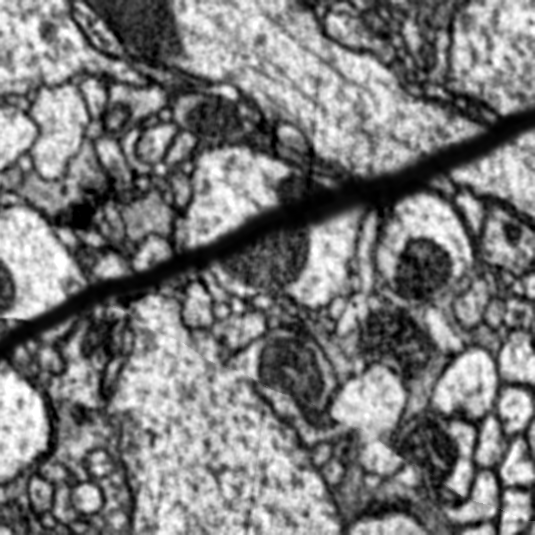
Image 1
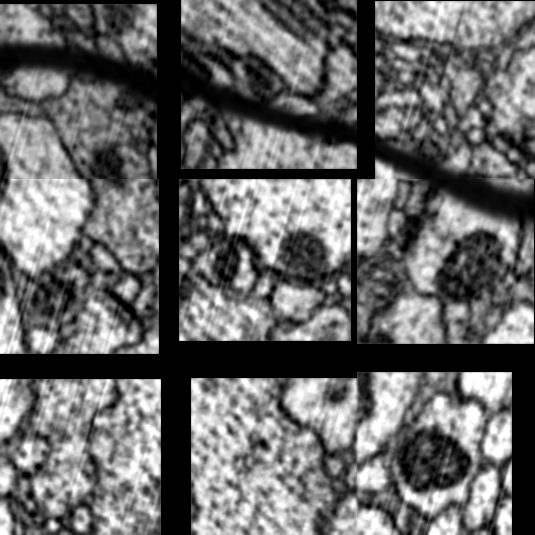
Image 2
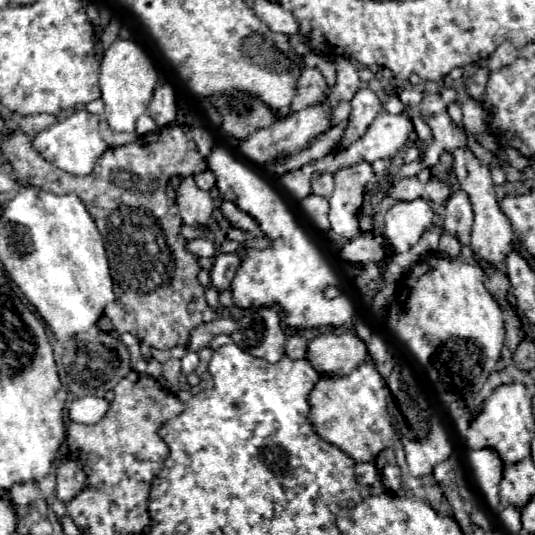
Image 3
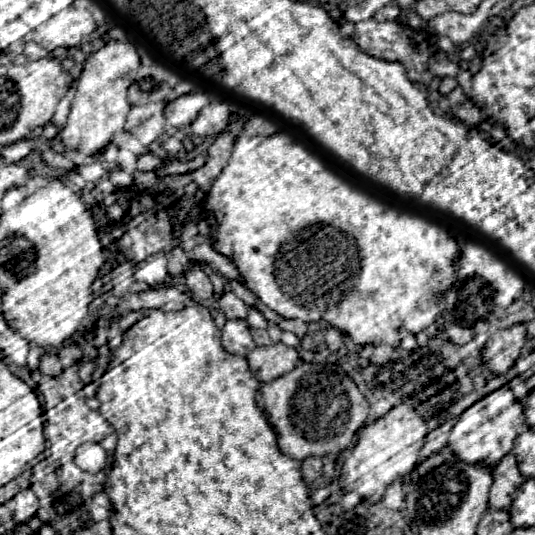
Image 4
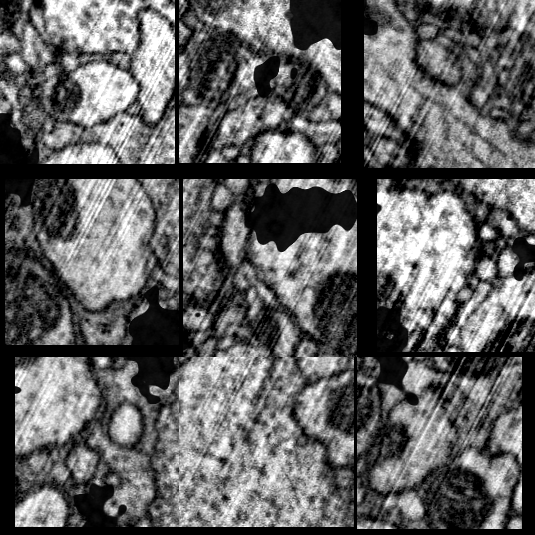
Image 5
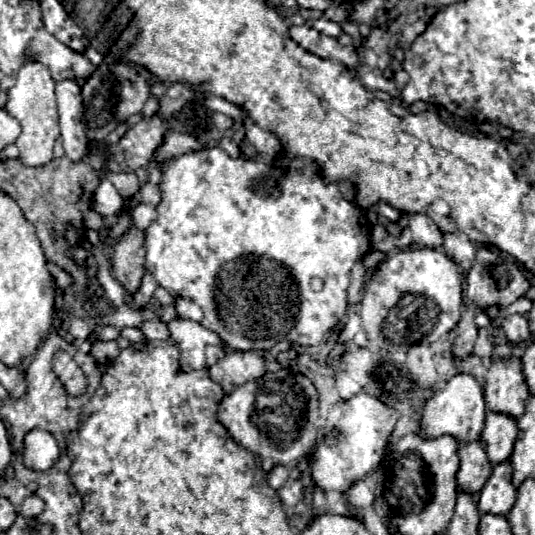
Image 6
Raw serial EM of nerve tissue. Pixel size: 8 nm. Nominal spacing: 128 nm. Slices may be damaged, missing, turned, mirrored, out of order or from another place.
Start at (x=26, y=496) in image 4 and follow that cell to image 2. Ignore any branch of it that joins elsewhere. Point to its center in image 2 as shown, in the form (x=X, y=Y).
(x=31, y=455)

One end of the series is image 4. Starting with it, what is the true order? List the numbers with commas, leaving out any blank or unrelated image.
4, 1, 6, 5, 2, 3

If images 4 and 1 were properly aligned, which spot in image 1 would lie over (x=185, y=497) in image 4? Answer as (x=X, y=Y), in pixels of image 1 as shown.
(x=199, y=497)

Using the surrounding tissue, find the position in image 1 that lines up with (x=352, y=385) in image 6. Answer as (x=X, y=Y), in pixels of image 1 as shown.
(x=366, y=339)

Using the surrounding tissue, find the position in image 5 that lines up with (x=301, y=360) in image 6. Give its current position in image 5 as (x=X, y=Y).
(x=370, y=372)

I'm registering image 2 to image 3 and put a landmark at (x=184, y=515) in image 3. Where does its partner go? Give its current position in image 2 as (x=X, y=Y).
(x=137, y=477)

